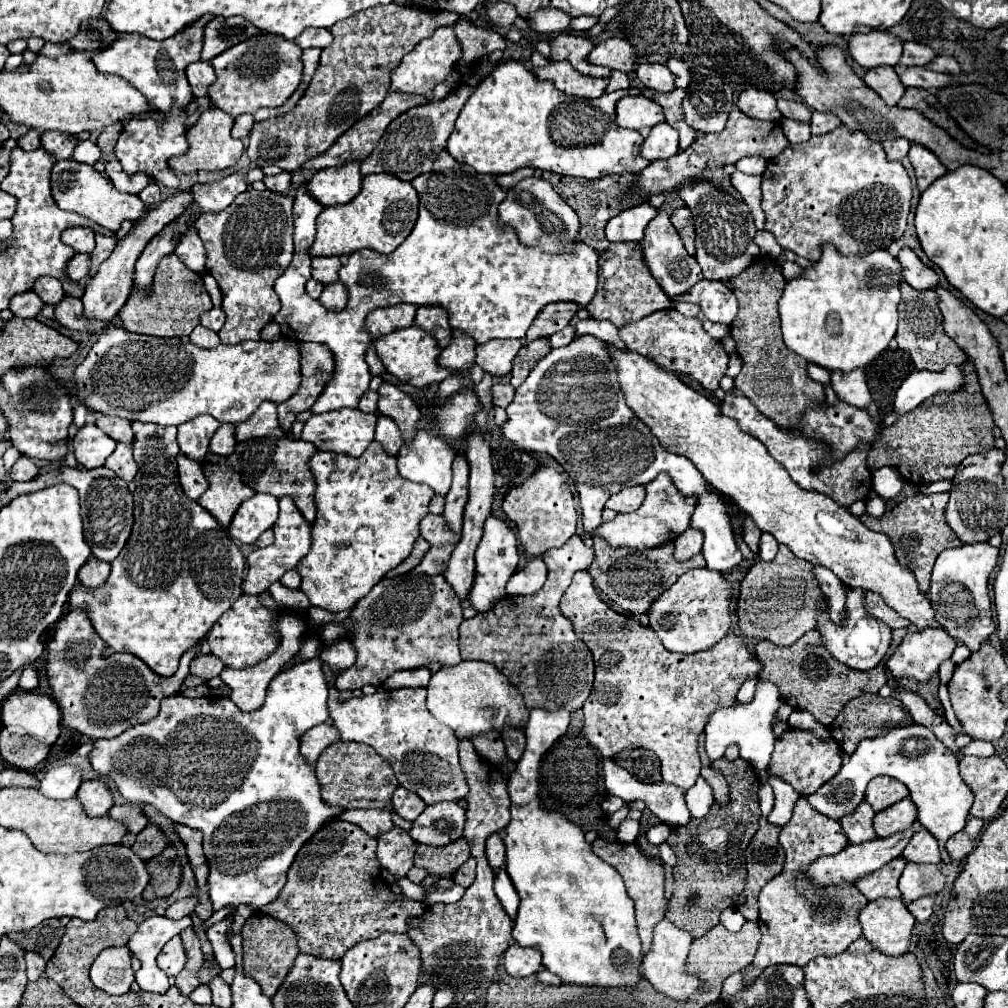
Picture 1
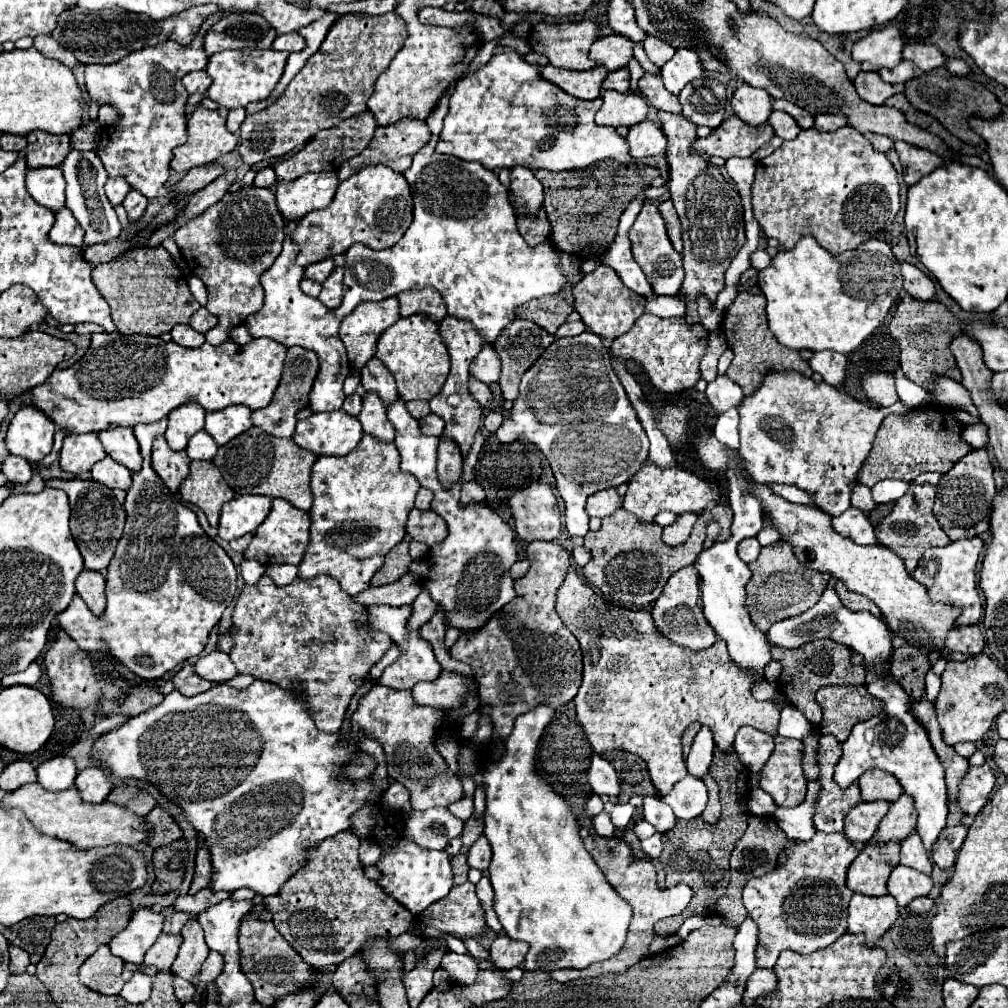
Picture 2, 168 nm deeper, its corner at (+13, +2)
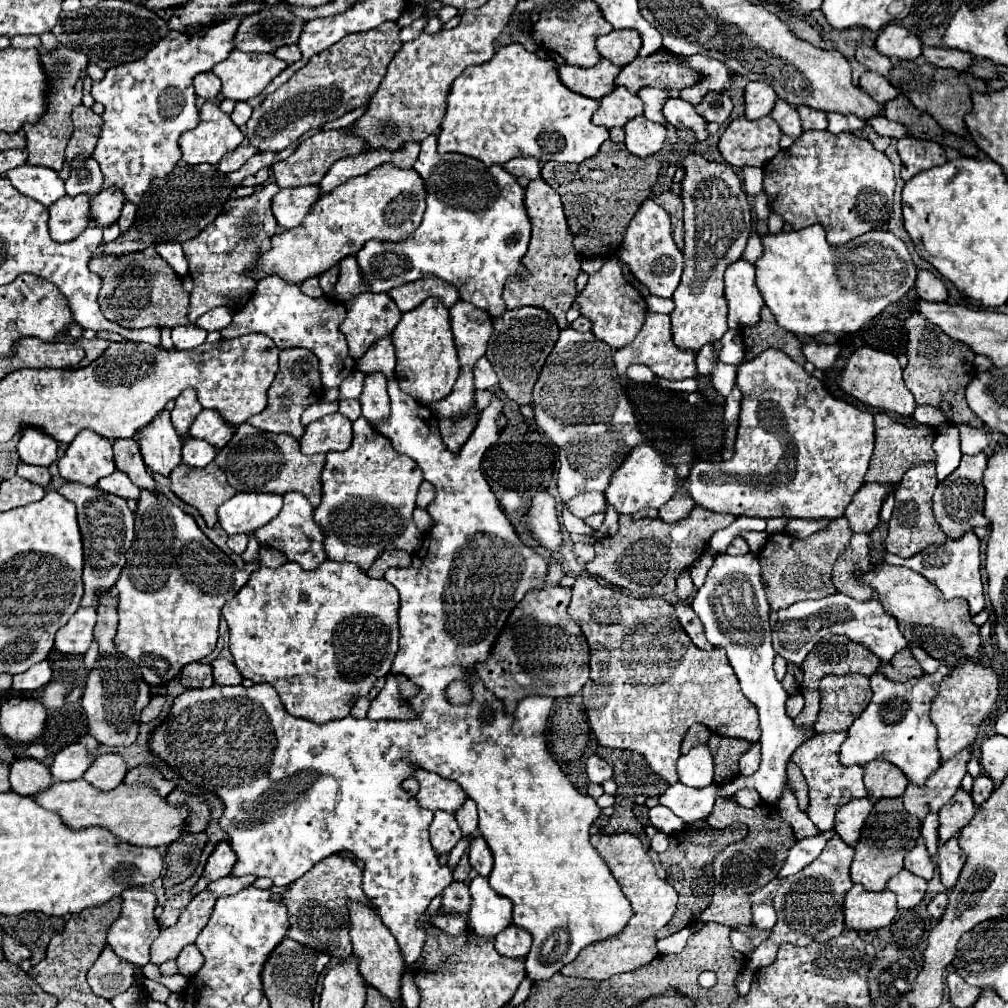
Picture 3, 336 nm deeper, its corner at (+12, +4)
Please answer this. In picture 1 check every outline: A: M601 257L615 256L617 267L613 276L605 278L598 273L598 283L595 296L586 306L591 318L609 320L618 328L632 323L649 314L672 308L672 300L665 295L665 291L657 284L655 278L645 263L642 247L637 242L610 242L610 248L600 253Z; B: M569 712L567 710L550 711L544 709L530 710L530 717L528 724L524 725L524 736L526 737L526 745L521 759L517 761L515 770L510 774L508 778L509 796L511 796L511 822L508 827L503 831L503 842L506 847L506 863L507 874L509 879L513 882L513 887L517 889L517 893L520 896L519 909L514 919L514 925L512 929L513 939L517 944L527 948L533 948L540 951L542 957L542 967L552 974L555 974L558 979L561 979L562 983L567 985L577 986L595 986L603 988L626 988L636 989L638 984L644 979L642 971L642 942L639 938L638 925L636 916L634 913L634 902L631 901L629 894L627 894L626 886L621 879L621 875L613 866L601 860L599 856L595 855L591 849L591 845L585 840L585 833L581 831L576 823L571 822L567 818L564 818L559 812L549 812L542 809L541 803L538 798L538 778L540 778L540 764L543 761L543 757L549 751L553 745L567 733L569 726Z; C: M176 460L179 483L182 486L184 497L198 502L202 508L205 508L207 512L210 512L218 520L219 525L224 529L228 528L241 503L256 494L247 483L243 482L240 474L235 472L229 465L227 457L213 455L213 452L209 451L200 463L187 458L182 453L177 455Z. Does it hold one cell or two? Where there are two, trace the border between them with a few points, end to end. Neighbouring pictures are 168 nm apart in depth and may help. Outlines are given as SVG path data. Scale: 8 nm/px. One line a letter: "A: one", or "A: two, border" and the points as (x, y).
A: one
B: one
C: two, border (200, 462), (208, 486), (200, 495), (198, 501)

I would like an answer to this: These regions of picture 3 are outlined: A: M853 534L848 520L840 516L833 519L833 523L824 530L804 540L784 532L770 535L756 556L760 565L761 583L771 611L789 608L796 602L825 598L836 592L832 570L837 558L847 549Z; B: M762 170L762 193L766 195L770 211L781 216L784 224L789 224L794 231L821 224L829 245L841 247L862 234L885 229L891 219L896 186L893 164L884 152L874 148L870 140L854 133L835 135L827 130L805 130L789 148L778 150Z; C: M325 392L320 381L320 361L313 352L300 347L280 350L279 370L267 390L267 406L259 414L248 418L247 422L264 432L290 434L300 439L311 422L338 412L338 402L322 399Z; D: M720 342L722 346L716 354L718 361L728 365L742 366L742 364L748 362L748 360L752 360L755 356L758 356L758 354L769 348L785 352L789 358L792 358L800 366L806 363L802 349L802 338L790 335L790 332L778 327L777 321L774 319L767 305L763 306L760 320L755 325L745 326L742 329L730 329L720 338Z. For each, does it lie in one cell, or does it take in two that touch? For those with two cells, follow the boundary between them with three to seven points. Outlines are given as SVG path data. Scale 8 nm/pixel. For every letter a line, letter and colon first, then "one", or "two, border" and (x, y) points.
A: one
B: one
C: two, border (321, 399), (311, 403), (302, 412), (299, 419), (304, 427)
D: two, border (740, 329), (743, 356), (738, 365)

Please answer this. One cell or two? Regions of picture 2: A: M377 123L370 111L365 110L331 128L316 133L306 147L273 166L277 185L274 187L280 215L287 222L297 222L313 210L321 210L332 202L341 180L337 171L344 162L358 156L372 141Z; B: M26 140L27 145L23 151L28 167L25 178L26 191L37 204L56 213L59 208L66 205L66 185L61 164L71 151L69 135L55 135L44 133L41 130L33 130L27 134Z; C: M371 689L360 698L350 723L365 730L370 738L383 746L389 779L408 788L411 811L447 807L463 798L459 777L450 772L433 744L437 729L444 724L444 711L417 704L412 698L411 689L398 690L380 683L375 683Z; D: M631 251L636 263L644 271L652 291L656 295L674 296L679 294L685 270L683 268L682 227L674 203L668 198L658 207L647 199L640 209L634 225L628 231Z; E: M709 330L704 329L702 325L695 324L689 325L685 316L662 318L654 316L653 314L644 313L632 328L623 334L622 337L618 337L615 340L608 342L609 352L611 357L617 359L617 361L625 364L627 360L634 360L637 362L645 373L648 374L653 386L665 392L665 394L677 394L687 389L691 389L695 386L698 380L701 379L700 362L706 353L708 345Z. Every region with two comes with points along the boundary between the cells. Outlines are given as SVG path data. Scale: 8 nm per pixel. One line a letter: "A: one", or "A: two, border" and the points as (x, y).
A: two, border (336, 171), (330, 169), (308, 172), (291, 181), (277, 183)
B: two, border (60, 167), (42, 166), (28, 169)
C: one
D: two, border (657, 207), (664, 222), (669, 242), (680, 253)
E: one

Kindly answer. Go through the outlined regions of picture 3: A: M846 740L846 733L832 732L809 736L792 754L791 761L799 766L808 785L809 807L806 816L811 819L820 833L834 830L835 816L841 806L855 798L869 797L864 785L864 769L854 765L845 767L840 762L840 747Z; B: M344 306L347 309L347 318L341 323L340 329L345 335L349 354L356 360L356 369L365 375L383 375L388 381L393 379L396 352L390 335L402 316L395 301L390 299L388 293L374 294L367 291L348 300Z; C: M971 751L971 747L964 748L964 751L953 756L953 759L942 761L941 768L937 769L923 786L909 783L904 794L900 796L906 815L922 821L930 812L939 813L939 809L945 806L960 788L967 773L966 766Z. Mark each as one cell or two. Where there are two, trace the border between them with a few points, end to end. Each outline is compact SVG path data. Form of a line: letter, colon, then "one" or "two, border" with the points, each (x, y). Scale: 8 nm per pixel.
A: one
B: two, border (389, 336), (381, 337), (356, 361)
C: one

